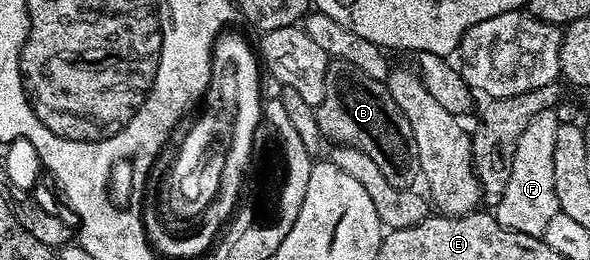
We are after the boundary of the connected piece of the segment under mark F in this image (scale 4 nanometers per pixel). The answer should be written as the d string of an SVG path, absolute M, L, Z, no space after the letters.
M543 106L528 122L528 126L524 126L524 134L520 134L520 142L516 142L516 154L512 154L512 174L508 178L508 187L504 189L504 198L500 198L500 202L496 205L496 215L500 226L511 228L520 234L541 236L543 230L548 226L548 222L552 222L554 215L559 212L552 163L558 125L559 120L555 109Z

